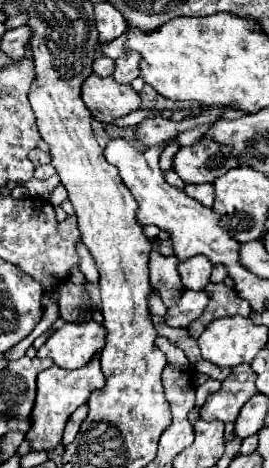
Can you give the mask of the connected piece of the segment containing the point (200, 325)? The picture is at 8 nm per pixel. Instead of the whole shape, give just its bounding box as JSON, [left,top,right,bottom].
[188,283,250,339]

